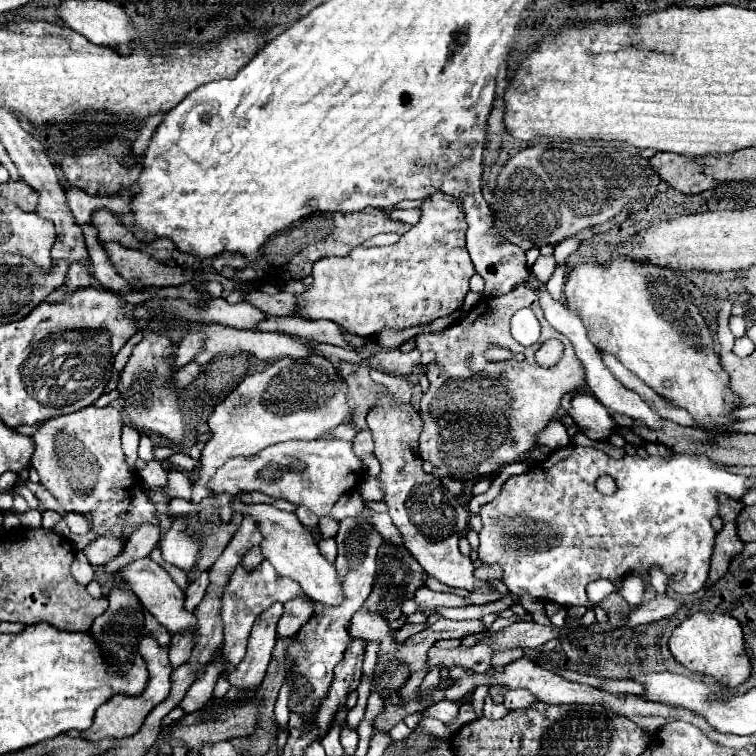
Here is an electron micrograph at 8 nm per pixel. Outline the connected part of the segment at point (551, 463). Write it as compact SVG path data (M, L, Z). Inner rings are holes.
M569 444L555 450L549 460L541 462L529 472L511 476L503 484L499 496L481 506L479 514L483 528L479 532L479 560L485 566L501 566L501 580L509 592L531 594L539 600L557 602L565 608L585 606L593 610L595 604L589 602L585 588L597 578L607 578L615 584L615 588L621 588L623 580L635 572L641 576L647 588L651 568L661 568L667 574L667 586L671 590L679 594L695 594L705 586L717 538L717 532L711 526L711 518L717 516L715 498L719 494L727 494L739 500L753 482L755 478L731 474L705 456L675 454L669 458L641 458L637 454L625 454L623 458L615 460L603 450ZM601 474L609 474L617 482L613 496L601 496L601 492L597 492L595 480ZM679 572L683 578L679 582L671 582L671 578Z

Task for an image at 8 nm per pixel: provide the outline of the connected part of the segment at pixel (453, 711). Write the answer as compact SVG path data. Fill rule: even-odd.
M471 690L463 700L459 700L459 702L449 702L449 700L437 702L437 704L433 706L433 718L449 724L449 722L457 716L457 712L459 712L459 708L461 708L461 704L463 704L465 700L473 700L473 690Z

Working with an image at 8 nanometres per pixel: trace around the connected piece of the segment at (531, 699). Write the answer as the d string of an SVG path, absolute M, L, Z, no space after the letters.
M521 688L507 690L505 692L505 700L503 700L505 708L509 708L509 710L525 710L525 708L529 708L535 702L537 702L537 698L531 692L521 690Z

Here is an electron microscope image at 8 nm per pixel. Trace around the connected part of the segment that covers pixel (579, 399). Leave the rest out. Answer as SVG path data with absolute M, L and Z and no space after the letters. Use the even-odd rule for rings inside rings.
M579 392L573 396L569 416L587 438L597 442L607 442L609 436L615 434L619 428L609 410L587 392Z

